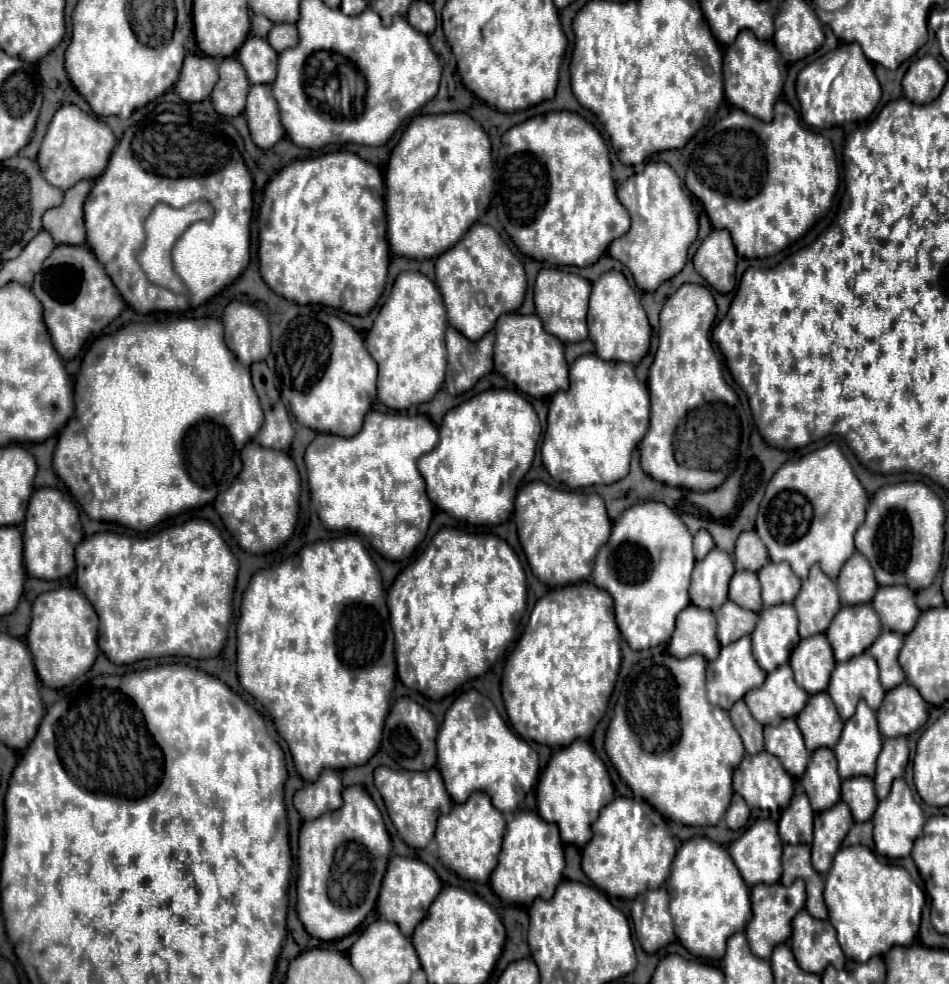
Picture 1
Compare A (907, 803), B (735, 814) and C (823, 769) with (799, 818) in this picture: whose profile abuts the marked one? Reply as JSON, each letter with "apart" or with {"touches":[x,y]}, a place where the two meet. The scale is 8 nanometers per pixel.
{"A":"apart","B":"apart","C":{"touches":[808,800]}}

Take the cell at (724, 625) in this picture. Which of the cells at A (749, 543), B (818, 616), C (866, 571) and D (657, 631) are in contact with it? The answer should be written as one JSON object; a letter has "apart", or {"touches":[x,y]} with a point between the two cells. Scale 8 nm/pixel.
{"A":"apart","B":"apart","C":"apart","D":"apart"}

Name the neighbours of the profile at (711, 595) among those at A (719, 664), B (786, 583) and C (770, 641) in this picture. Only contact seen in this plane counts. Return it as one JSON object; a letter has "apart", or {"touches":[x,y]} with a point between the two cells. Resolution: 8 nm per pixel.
{"A":"apart","B":"apart","C":"apart"}

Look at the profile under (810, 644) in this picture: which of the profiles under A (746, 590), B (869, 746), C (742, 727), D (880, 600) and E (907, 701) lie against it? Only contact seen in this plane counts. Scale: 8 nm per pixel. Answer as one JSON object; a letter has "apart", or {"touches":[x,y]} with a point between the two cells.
{"A":"apart","B":"apart","C":"apart","D":"apart","E":"apart"}

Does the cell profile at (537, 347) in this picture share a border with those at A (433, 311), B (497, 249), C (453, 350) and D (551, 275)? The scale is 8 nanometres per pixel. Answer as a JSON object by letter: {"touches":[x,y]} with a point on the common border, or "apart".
{"A":"apart","B":{"touches":[500,316]},"C":{"touches":[493,350]},"D":{"touches":[548,330]}}

